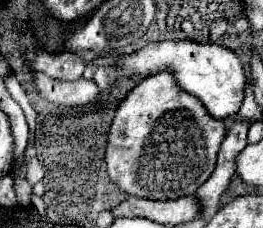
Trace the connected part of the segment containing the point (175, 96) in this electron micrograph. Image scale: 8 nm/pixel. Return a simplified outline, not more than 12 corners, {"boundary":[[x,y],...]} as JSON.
{"boundary":[[158,72],[116,110],[108,176],[192,196],[226,126]]}

